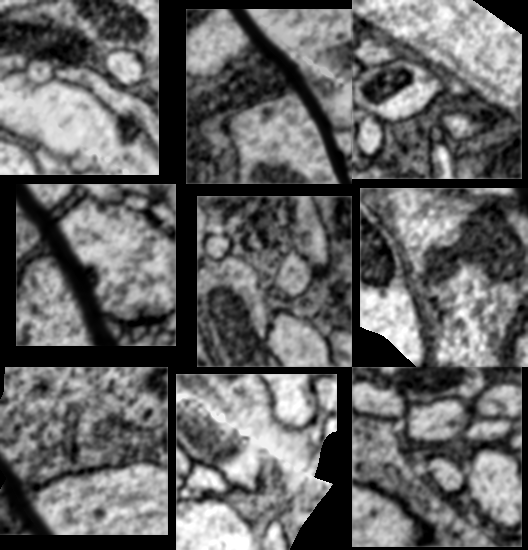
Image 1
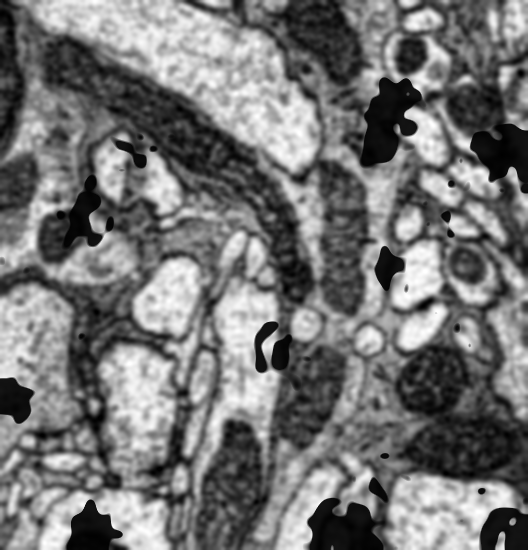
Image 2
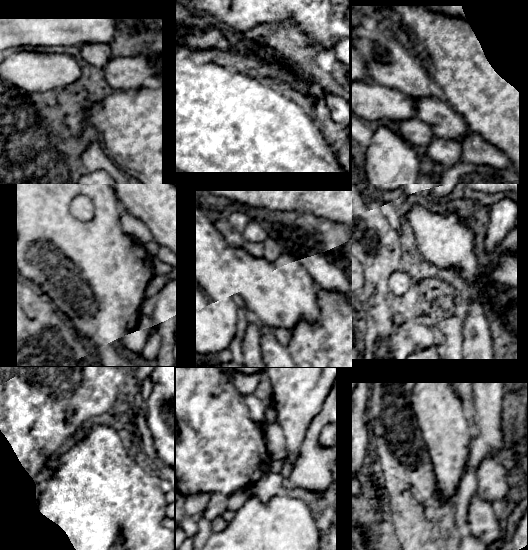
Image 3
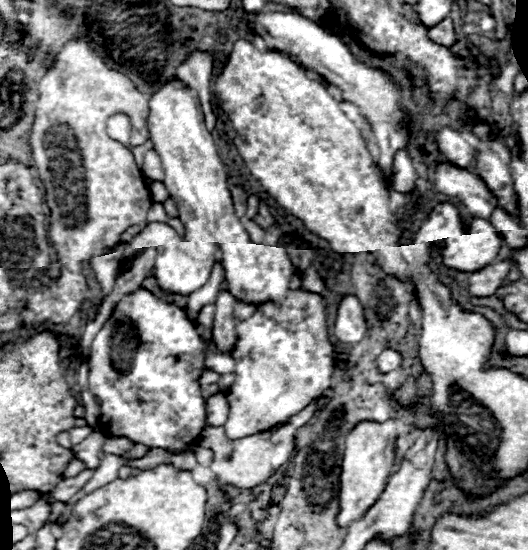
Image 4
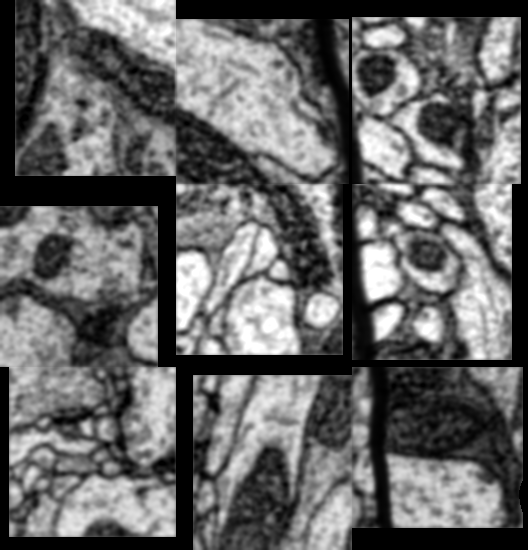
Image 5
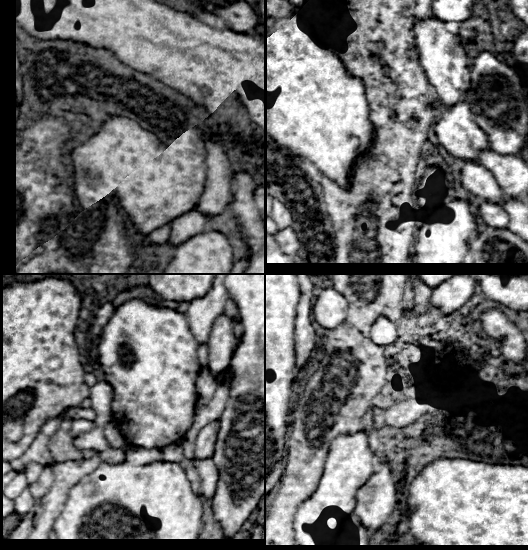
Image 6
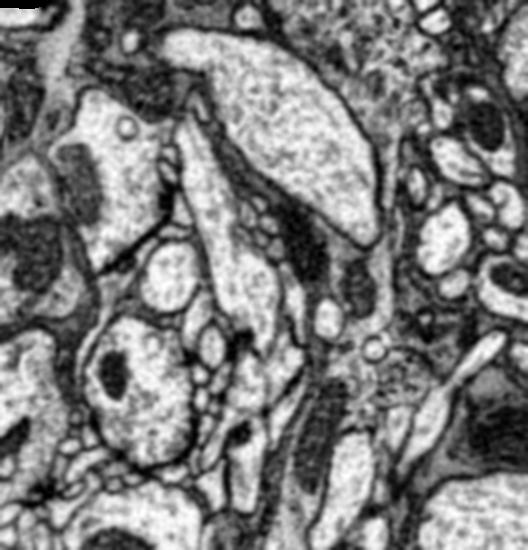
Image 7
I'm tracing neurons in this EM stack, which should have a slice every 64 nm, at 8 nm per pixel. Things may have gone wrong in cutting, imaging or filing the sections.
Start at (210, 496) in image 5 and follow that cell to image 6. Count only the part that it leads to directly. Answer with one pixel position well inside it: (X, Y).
(207, 441)

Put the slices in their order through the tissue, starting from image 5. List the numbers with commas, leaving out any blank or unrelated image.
5, 2, 6, 1, 7, 3, 4

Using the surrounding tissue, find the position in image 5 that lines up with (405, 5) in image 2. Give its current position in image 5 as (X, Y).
(375, 25)

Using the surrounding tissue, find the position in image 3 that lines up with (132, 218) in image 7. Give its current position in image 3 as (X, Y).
(125, 285)

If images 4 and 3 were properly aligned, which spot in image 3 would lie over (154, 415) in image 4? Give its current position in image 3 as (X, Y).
(218, 457)

